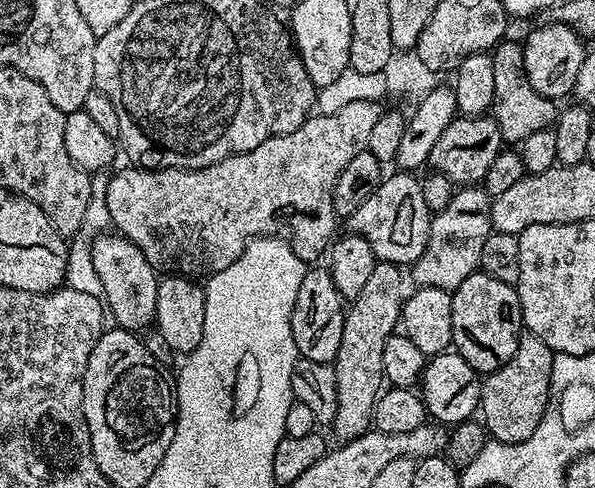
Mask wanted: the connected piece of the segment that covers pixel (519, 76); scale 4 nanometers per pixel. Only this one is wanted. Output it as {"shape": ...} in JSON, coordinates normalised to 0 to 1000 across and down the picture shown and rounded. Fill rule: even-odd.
{"shape":[[[859,82],[840,84],[829,102],[832,119],[829,129],[829,195],[832,209],[825,213],[824,230],[830,238],[835,260],[842,260],[847,291],[877,293],[882,285],[889,285],[889,277],[931,258],[936,215],[928,201],[896,186],[896,170],[889,170],[889,154],[882,154],[877,90],[871,82],[867,86]]]}

